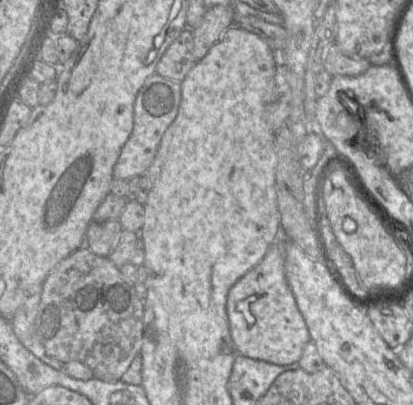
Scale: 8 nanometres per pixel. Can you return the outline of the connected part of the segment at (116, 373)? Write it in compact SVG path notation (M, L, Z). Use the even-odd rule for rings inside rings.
M82 246L72 254L61 260L48 274L43 283L41 299L35 320L36 334L46 352L63 364L79 361L89 367L94 378L103 381L118 381L128 370L132 360L140 354L143 343L143 315L144 301L137 295L134 286L129 286L122 278L119 268L106 256L93 253L87 246Z

